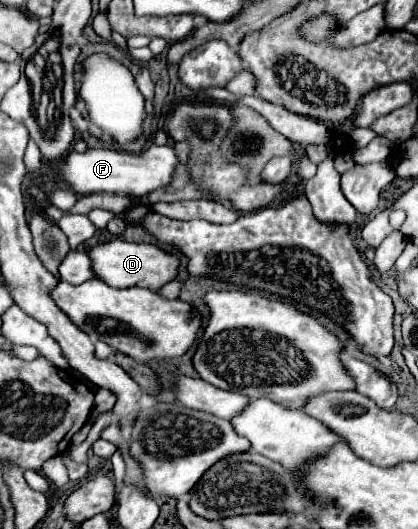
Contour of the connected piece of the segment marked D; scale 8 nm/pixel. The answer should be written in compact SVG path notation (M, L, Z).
M114 239L92 247L88 253L92 257L92 267L96 275L112 287L144 287L158 291L160 287L176 279L180 265L180 257L170 251L164 251L150 243L128 243L122 239Z

